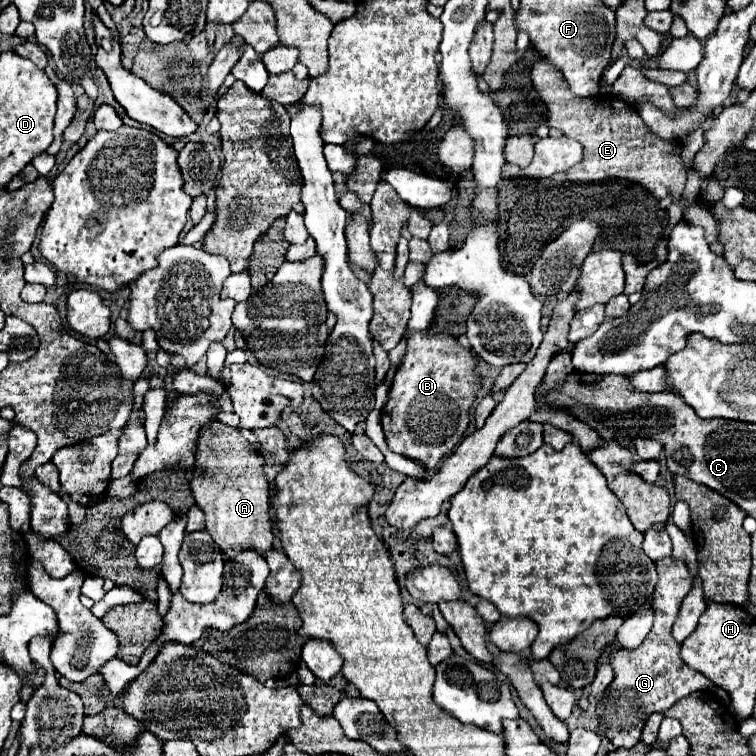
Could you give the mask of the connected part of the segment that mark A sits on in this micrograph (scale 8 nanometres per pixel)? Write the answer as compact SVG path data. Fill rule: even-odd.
M215 422L199 436L197 470L191 480L191 490L197 506L205 512L207 532L233 560L239 552L251 548L261 556L273 550L273 526L269 514L269 482L263 472L263 458L241 434L241 430Z

